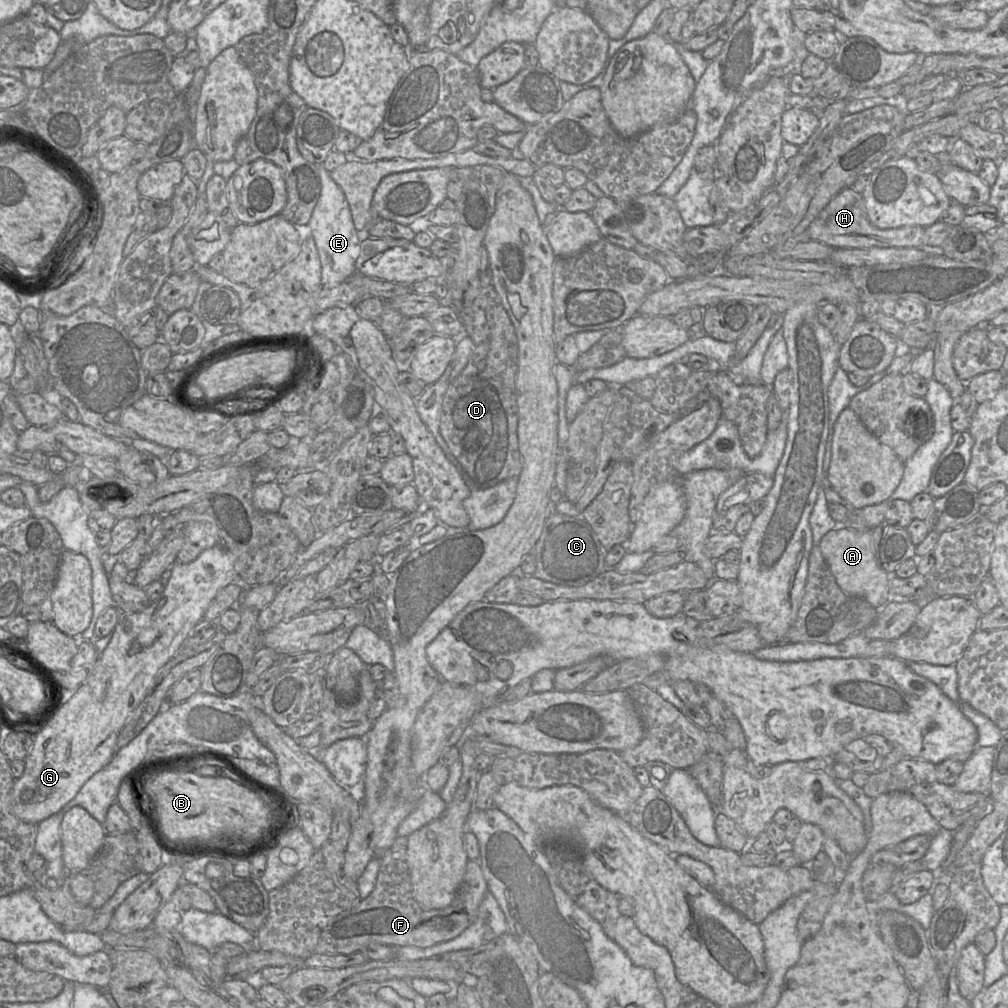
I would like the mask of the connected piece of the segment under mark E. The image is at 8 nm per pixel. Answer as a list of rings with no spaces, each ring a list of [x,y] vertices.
[[[315,165],[320,176],[321,193],[308,226],[320,257],[322,287],[333,288],[346,282],[356,272],[355,262],[360,254],[362,233],[354,226],[351,210],[342,189],[323,165]]]

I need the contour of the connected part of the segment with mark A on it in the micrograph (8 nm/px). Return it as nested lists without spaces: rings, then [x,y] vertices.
[[[837,526],[822,537],[819,548],[829,570],[843,592],[865,599],[876,609],[881,609],[892,599],[889,589],[891,575],[881,568],[876,559],[871,531],[857,531]]]

